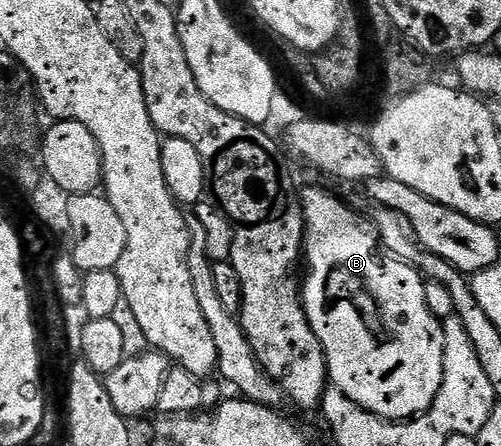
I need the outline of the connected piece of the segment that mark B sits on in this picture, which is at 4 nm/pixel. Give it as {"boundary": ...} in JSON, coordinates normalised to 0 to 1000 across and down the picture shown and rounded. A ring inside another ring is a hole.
{"boundary":[[[613,419],[603,422],[601,453],[605,457],[605,507],[609,511],[609,590],[613,581],[613,599],[621,605],[613,617],[613,635],[609,626],[603,637],[601,668],[617,729],[625,738],[625,747],[633,747],[633,765],[641,765],[645,776],[659,857],[681,881],[689,881],[689,890],[697,890],[697,899],[721,908],[721,917],[729,917],[762,939],[810,944],[848,928],[864,908],[864,899],[880,872],[884,830],[888,827],[888,747],[880,717],[864,711],[864,702],[856,702],[856,684],[848,684],[846,619],[830,599],[818,599],[814,590],[802,590],[796,581],[782,581],[764,561],[756,531],[749,525],[739,498],[731,489],[715,491],[673,439],[659,437],[657,430],[643,428],[637,419]]]}

